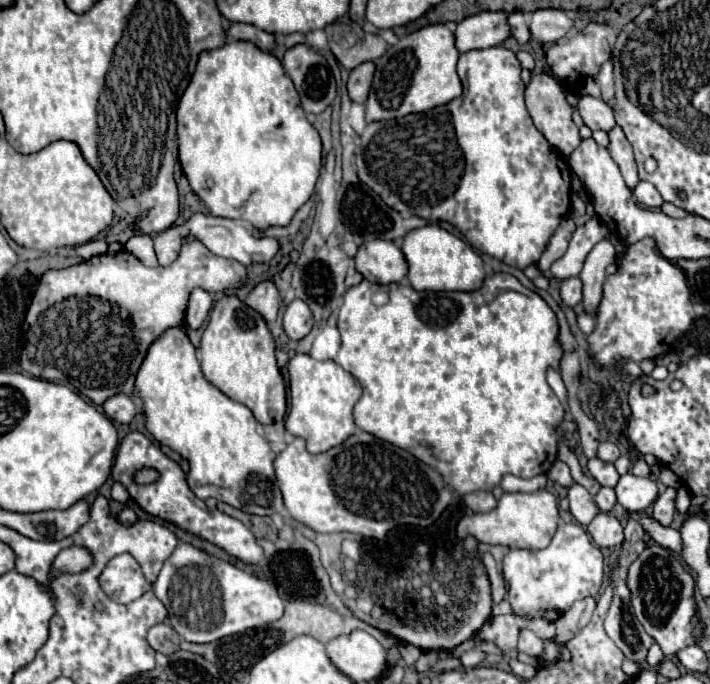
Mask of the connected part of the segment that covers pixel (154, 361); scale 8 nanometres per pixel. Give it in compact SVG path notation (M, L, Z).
M170 328L168 332L164 332L164 336L160 336L160 340L152 344L136 376L136 394L142 400L142 412L150 434L160 444L172 448L188 460L190 472L186 476L186 482L200 500L216 498L238 510L244 510L246 514L258 516L272 516L284 510L282 494L276 486L276 476L272 468L276 452L272 452L268 440L258 432L258 422L252 412L244 404L230 400L204 378L196 360L196 350L184 332L180 332L178 328Z

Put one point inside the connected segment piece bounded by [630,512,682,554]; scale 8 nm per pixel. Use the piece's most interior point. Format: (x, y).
(668, 537)

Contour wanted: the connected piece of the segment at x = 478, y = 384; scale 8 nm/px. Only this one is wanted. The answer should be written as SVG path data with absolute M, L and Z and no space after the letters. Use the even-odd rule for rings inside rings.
M494 274L492 278L486 278L482 288L476 292L416 292L408 284L408 280L402 280L398 284L388 284L388 286L376 286L376 284L370 284L368 280L362 280L358 286L348 288L344 294L344 304L340 306L340 314L338 314L338 330L342 336L342 346L336 356L336 362L354 378L358 378L364 390L362 398L354 406L356 426L380 440L388 440L390 444L396 444L398 448L412 452L412 456L436 468L436 472L444 476L444 482L450 488L454 488L458 494L464 496L474 490L492 492L494 486L500 484L504 474L532 478L532 476L548 472L548 468L554 464L556 442L558 442L556 424L560 424L564 418L564 406L560 404L560 400L556 398L556 394L546 382L546 368L548 366L558 368L558 362L562 358L562 350L556 340L558 322L550 306L536 292L524 288L514 276ZM378 288L384 294L388 294L388 302L384 306L376 306L372 302L372 294Z

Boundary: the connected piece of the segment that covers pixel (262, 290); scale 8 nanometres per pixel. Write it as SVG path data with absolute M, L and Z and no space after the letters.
M272 282L258 284L244 302L250 308L254 308L266 320L266 324L272 324L276 320L276 316L278 316L280 296L278 296L278 290L276 290L276 286Z

